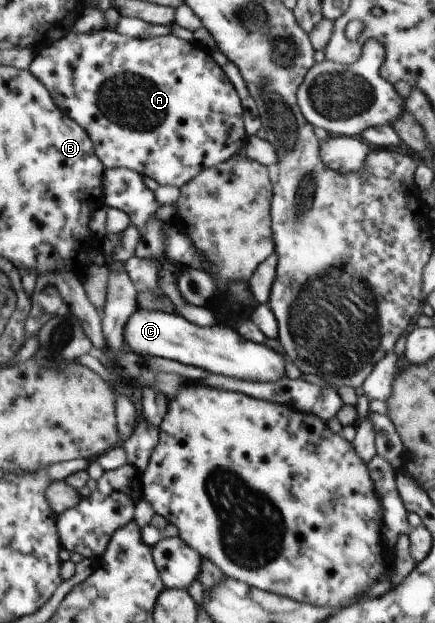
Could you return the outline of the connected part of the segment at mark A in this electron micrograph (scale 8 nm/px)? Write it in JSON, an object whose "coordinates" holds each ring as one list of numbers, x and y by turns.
{"coordinates":[[108,29,83,35,70,32,63,39,57,40,40,50,30,63,29,71,48,89,50,96,54,99,54,104,57,104,57,107,63,113,66,113,66,116,75,120,89,134,96,156,102,161,106,169,126,167,139,172,142,176,154,178,160,185,174,185,180,189,199,172,223,163,234,156,244,146,248,138,243,123,244,109,241,98,224,71,216,64,209,51,204,47,172,34,142,40,133,39,121,35,118,31,109,31]]}

